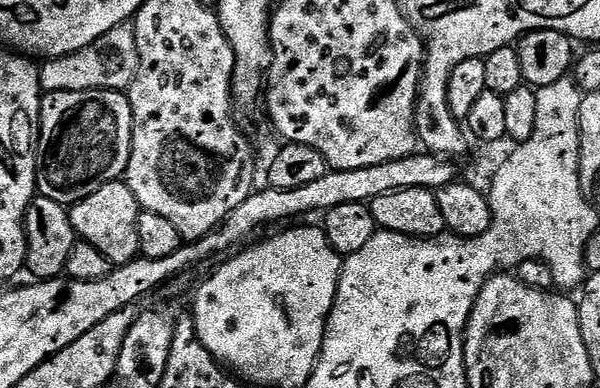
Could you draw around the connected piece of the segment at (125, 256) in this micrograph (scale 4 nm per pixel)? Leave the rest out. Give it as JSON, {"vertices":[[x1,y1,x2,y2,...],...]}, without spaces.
{"vertices":[[124,180,102,184,94,196,86,196,86,200,76,203,68,211,77,239,89,242,113,267,125,266,140,254,138,220,141,213,140,201]]}

